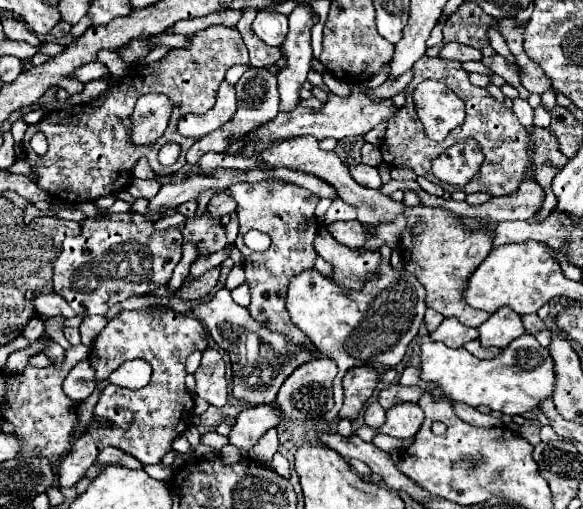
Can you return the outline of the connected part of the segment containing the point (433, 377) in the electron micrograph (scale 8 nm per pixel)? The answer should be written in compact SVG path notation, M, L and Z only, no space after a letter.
M530 334L520 336L502 350L494 360L480 360L466 348L448 348L442 342L424 342L420 346L420 378L424 382L438 384L442 392L468 406L490 406L504 414L524 414L534 410L540 400L552 396L554 388L554 364L550 352L538 344Z

